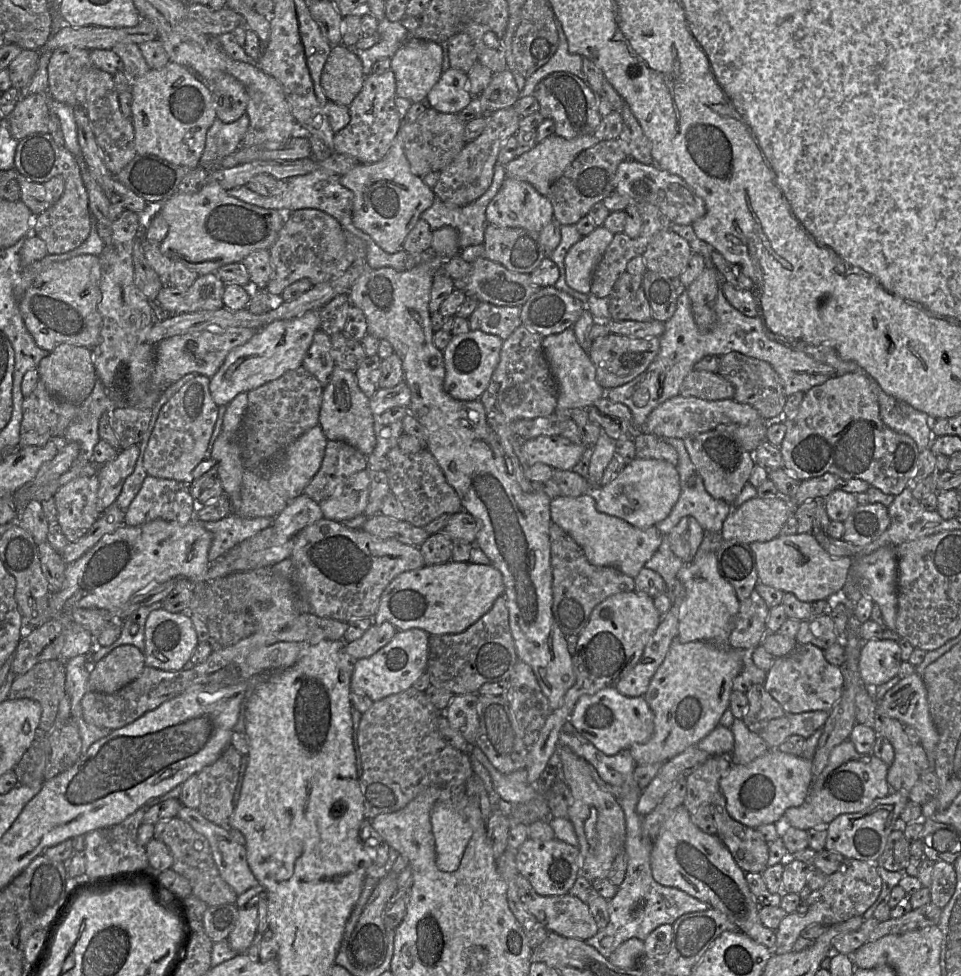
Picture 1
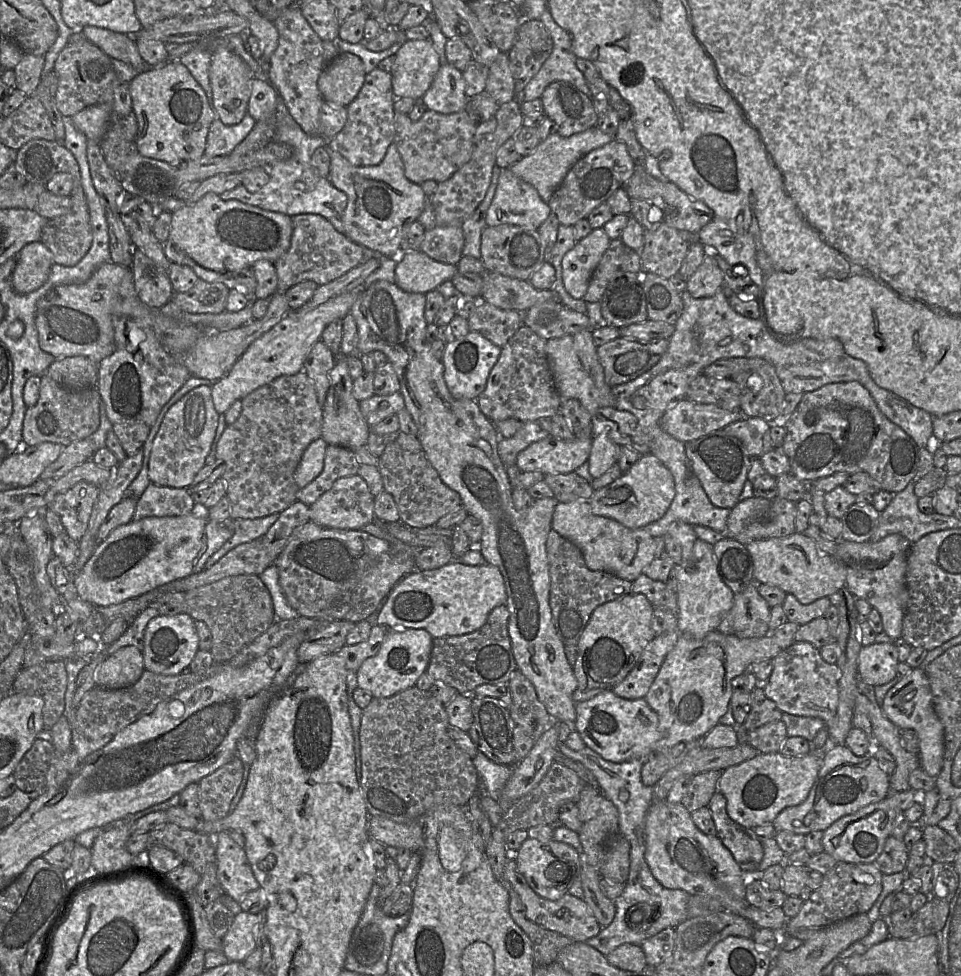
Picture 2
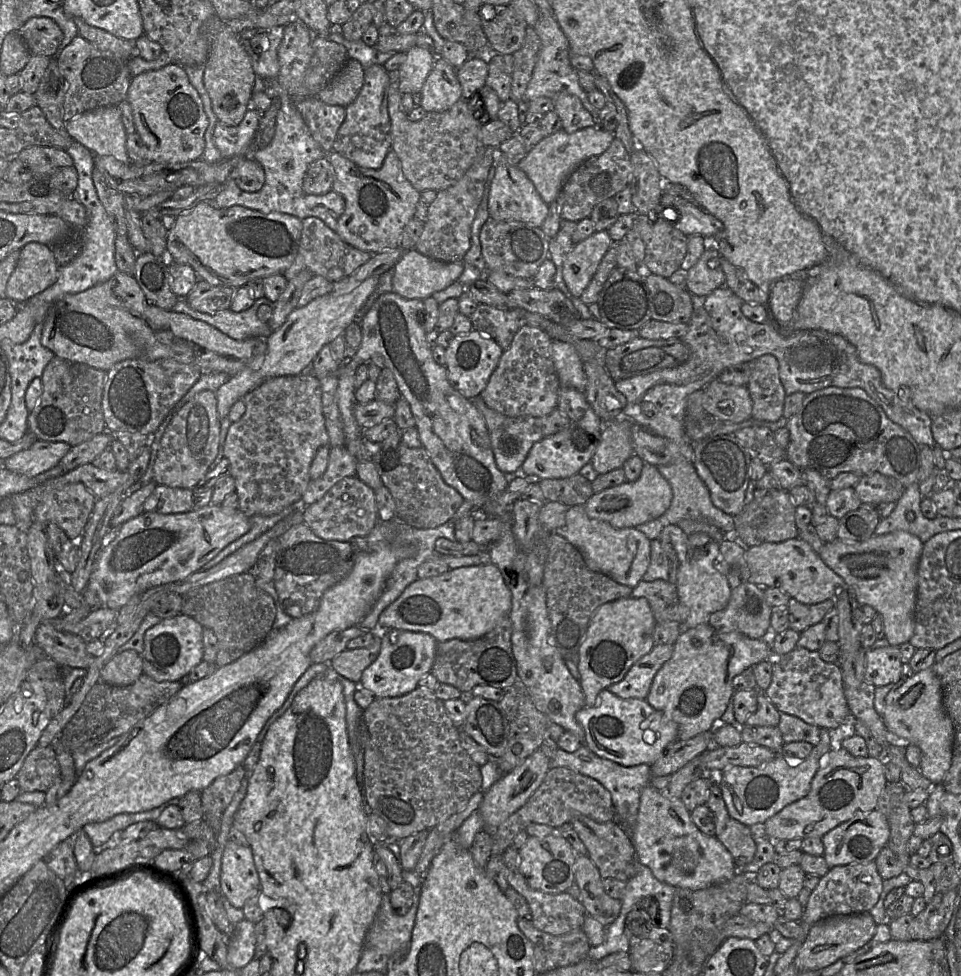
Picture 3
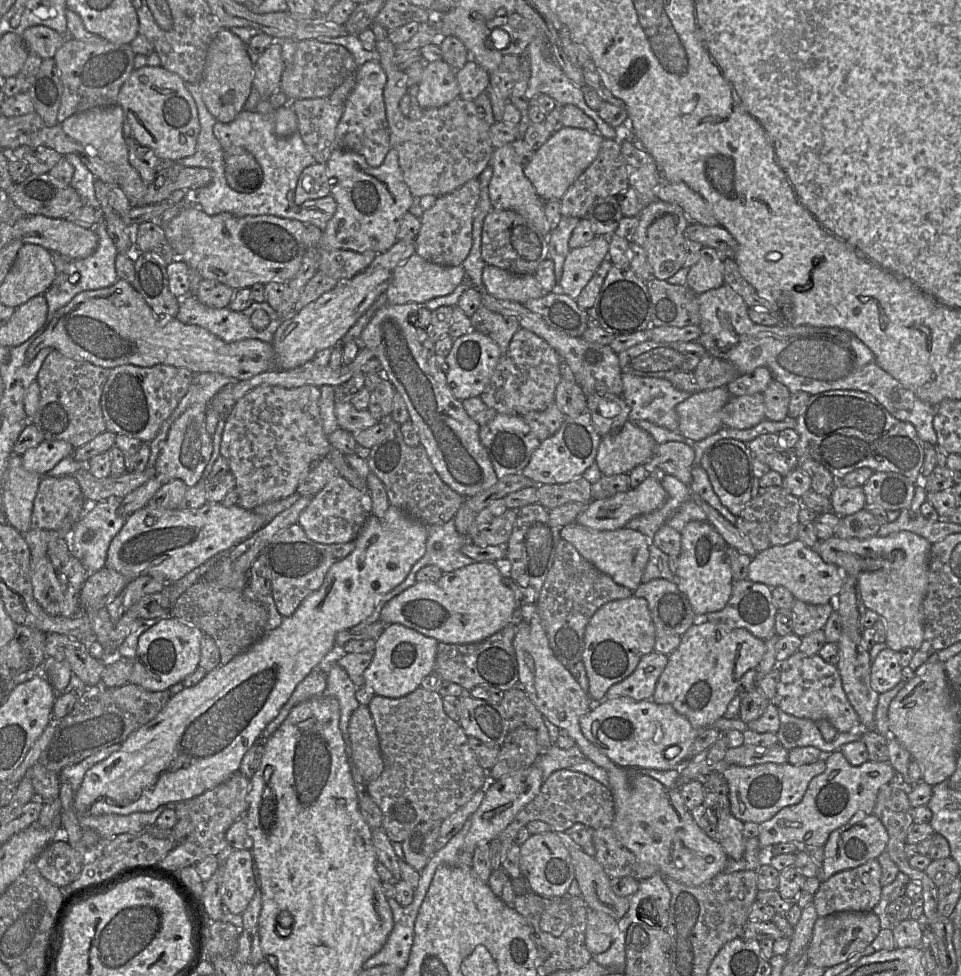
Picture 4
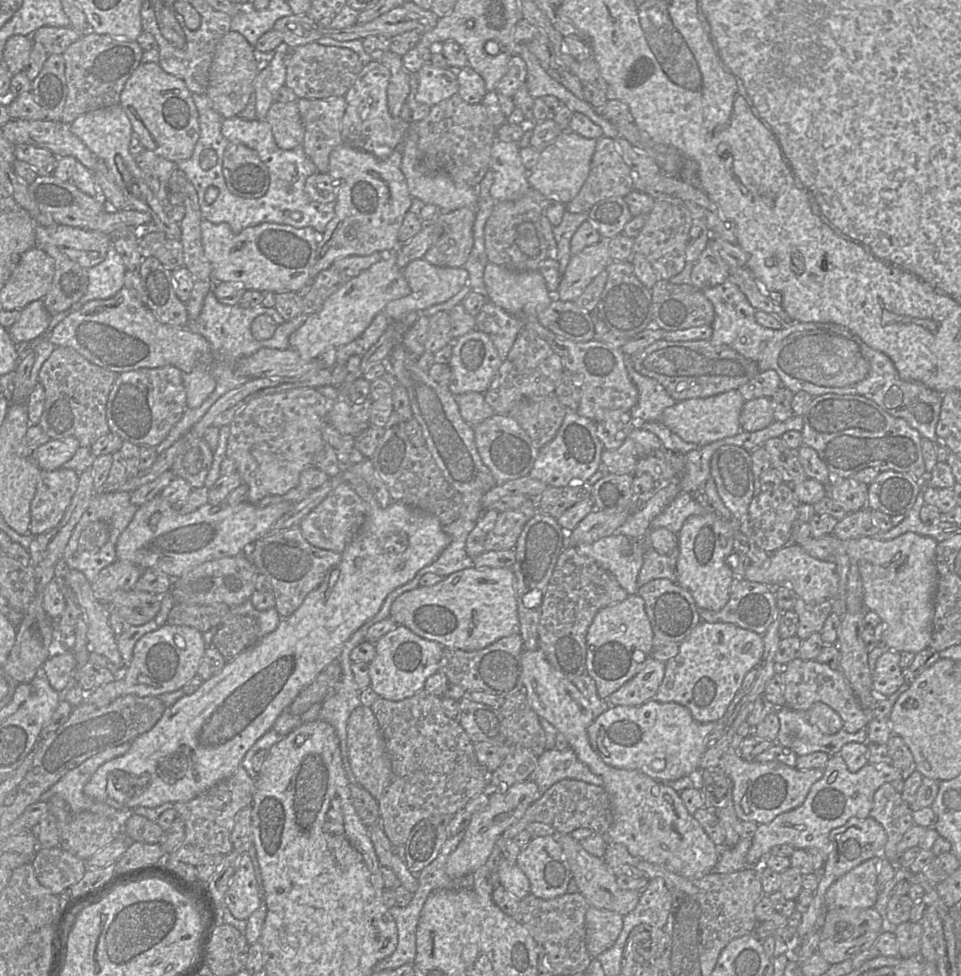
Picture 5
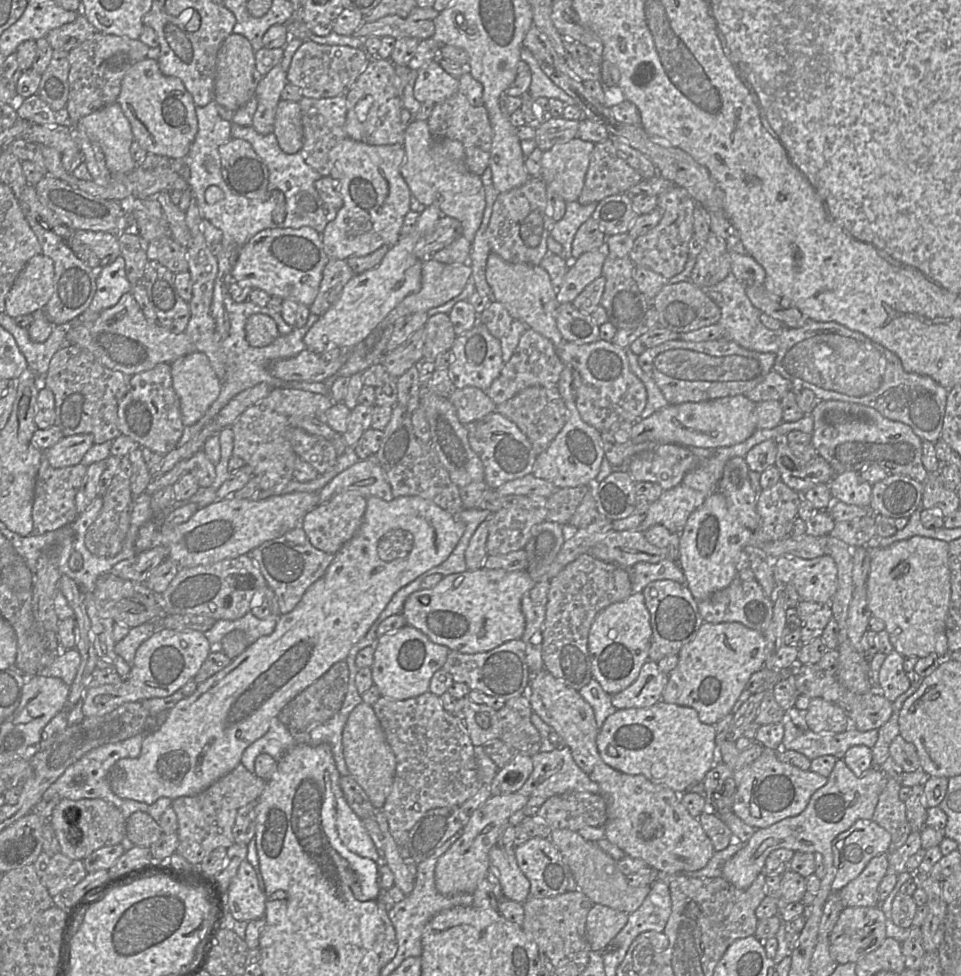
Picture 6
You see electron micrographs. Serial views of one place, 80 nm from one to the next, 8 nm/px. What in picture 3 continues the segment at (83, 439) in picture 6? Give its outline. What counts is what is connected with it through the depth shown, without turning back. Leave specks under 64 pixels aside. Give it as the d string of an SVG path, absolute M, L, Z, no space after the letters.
M36 440L29 448L4 461L4 467L14 473L33 478L59 464L70 449L64 442Z

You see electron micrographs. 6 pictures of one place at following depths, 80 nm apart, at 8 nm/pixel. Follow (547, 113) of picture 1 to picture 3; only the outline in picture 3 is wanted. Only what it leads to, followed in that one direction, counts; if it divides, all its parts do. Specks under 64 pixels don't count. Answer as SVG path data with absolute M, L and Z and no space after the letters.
M559 93L553 99L553 110L561 119L562 130L567 133L573 133L596 125L593 116L575 95Z

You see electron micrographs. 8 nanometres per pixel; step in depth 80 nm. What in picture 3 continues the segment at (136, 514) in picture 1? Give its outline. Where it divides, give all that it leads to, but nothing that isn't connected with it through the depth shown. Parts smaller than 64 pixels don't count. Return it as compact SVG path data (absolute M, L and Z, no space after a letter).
M156 485L143 503L143 512L177 514L193 510L192 489Z

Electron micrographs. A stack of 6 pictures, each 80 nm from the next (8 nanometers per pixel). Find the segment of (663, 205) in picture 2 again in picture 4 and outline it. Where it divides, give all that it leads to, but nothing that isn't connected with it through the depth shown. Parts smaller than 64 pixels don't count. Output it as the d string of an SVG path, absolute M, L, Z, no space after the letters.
M690 222L685 231L685 237L700 242L703 247L711 247L723 258L734 259L737 251L737 242L730 232L718 226L704 226Z

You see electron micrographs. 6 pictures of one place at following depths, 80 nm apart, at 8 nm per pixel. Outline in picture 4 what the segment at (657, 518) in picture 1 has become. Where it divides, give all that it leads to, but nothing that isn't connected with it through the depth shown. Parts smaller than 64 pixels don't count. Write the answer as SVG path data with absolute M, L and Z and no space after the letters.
M650 474L638 487L626 492L617 493L613 497L591 500L577 517L576 522L597 531L611 531L625 527L634 517L651 513L661 508L667 499L667 493L659 481L659 475Z

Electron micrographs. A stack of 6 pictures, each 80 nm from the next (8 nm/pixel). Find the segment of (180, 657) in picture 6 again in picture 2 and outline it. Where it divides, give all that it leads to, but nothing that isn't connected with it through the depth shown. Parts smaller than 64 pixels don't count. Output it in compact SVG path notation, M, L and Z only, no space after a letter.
M187 613L158 615L145 628L142 654L146 670L162 675L180 674L189 667L198 650L199 637L195 621Z

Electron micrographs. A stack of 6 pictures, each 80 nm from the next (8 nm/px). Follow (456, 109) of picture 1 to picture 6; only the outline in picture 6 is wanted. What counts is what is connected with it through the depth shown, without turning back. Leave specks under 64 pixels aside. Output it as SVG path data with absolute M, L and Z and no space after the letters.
M432 60L418 70L414 97L420 103L440 103L458 92L459 79L447 73L438 60Z

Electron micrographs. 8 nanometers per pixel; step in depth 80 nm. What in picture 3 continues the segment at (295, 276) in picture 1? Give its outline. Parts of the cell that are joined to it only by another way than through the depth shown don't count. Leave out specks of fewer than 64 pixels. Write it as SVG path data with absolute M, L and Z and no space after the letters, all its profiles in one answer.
M307 217L302 220L301 237L297 253L291 266L283 272L283 276L290 280L300 271L308 269L313 275L320 275L336 283L365 264L372 254L364 252L344 242L340 236L316 217Z

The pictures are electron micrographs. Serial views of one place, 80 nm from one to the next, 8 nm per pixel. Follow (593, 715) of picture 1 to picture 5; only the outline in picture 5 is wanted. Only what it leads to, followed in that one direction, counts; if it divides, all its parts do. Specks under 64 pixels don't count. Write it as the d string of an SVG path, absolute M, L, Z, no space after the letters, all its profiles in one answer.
M655 699L639 706L610 706L593 720L587 729L593 749L608 765L626 770L639 770L657 781L673 781L689 776L699 769L699 762L707 750L706 737L716 722L696 721L691 711L676 702L659 702Z

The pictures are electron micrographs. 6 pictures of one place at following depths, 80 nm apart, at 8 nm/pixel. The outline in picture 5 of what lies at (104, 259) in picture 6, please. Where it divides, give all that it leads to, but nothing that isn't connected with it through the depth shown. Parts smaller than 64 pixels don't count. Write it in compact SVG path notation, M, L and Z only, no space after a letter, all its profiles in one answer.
M57 223L48 227L36 225L35 236L37 244L41 241L57 246L83 268L101 263L112 244L106 233Z

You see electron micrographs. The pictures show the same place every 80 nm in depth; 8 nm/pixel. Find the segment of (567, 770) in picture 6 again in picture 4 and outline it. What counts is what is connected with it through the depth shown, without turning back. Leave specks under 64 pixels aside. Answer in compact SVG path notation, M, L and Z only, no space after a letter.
M554 745L547 752L539 753L534 765L542 771L543 781L553 772L566 769L586 774L605 787L610 786L607 772L589 760L577 745L569 749L561 749Z

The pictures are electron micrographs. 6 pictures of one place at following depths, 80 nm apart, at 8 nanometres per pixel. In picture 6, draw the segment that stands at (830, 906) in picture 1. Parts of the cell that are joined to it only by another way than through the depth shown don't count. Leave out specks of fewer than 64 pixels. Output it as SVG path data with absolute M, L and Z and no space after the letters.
M888 853L872 858L864 870L838 891L844 907L878 907L878 886L888 872Z

